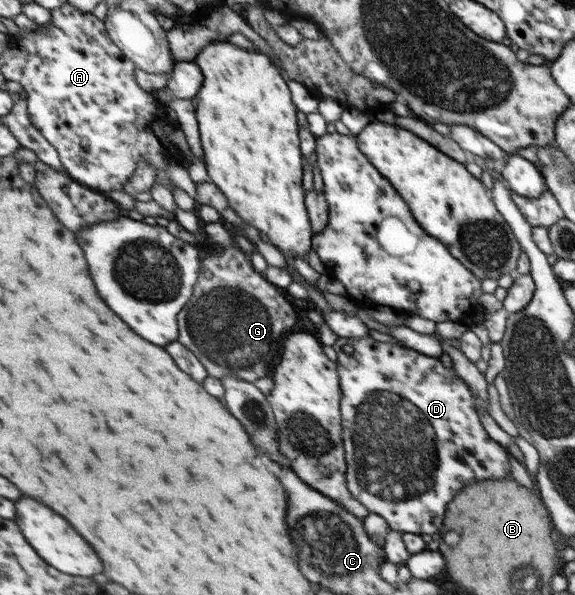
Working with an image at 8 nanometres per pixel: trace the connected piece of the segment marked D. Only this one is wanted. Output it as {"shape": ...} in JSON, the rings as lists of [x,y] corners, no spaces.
{"shape":[[[371,336],[353,339],[338,337],[333,349],[337,355],[336,370],[340,374],[342,390],[339,408],[348,462],[347,488],[370,514],[382,516],[390,530],[420,536],[434,534],[440,530],[440,518],[446,518],[448,502],[464,486],[474,480],[513,479],[509,454],[485,431],[479,408],[474,403],[476,397],[453,366],[446,368],[439,358],[424,356],[404,345],[380,342]]]}

